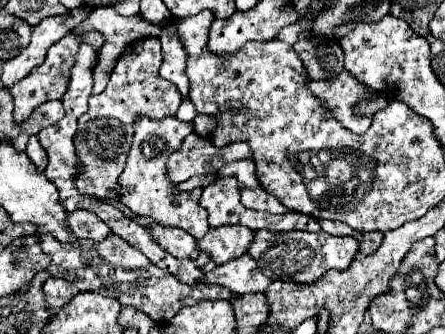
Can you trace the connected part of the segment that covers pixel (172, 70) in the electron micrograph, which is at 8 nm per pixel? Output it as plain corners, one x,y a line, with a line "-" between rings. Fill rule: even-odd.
171,19
167,25
163,25
159,39
163,43
163,65
161,65
161,77
177,85
183,99
189,97
189,79
185,73
187,53
183,49
183,43
177,37
177,19

